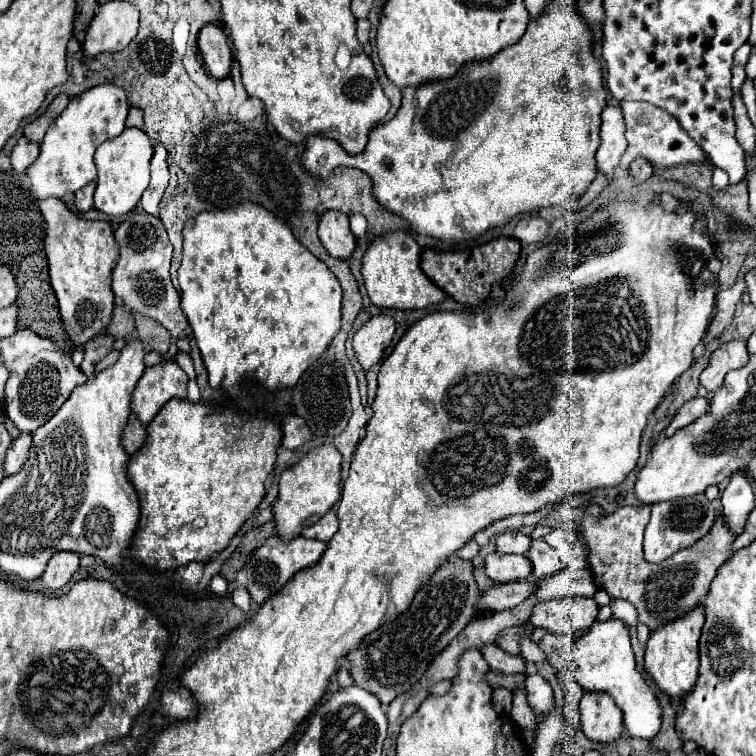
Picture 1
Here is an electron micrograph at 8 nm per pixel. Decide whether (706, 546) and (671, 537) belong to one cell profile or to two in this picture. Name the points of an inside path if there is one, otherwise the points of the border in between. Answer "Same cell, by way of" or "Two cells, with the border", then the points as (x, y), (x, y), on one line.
Two cells, with the border (660, 563), (667, 560), (667, 557), (694, 545), (709, 532), (714, 520)

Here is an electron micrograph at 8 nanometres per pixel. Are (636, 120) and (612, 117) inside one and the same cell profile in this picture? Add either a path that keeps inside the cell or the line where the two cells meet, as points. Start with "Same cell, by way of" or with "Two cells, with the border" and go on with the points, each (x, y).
Two cells, with the border (620, 104), (624, 115), (624, 120), (626, 123), (625, 137), (628, 143), (626, 151), (625, 153), (623, 153), (623, 156), (621, 157), (620, 165)

